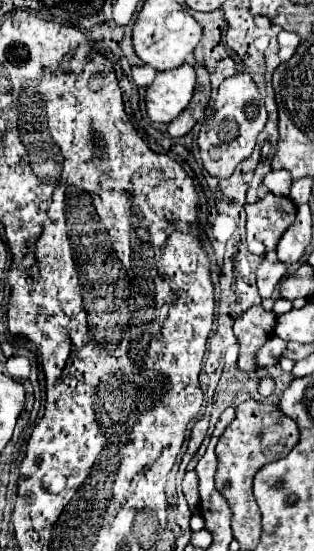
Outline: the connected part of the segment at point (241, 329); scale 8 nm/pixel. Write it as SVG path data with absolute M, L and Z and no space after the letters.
M261 305L251 307L241 317L237 317L233 333L239 343L239 359L237 359L239 369L257 371L255 353L273 335L273 329L275 329L275 315L271 311L265 311Z

